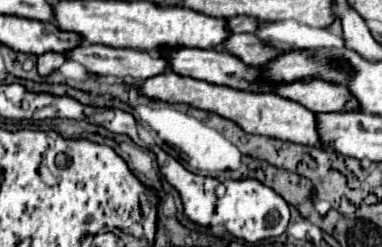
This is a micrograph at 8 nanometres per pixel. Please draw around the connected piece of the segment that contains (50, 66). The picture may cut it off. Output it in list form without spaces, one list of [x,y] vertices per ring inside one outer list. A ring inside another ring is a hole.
[[[46,52],[38,56],[38,74],[40,76],[48,76],[50,72],[54,72],[60,66],[62,66],[62,56],[58,52]]]

